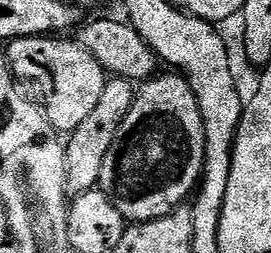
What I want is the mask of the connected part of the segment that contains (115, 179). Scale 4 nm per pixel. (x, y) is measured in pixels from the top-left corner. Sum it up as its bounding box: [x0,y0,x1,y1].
[100,72,205,224]

